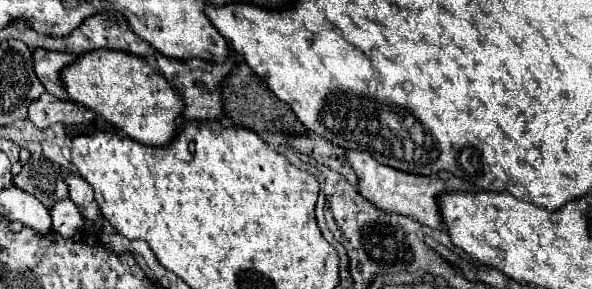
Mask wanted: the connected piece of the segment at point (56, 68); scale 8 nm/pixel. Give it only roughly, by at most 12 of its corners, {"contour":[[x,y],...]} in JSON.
{"contour":[[33,52],[35,74],[45,90],[61,100],[63,88],[61,70],[73,64],[75,56]]}

